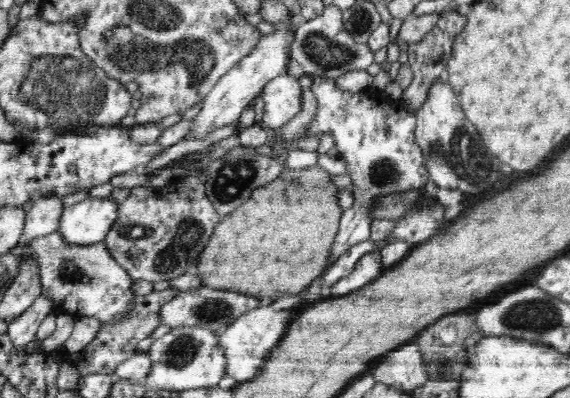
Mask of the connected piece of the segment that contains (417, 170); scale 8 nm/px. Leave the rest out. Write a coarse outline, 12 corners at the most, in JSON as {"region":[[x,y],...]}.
{"region":[[313,76],[310,135],[334,136],[355,198],[330,268],[370,241],[378,197],[429,180],[416,113]]}

